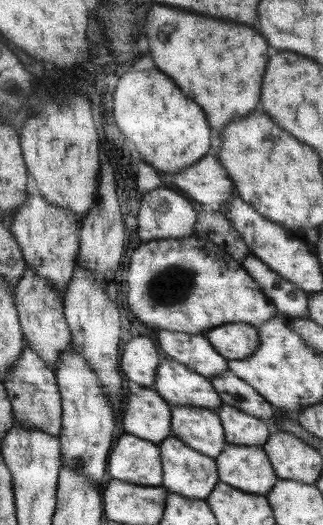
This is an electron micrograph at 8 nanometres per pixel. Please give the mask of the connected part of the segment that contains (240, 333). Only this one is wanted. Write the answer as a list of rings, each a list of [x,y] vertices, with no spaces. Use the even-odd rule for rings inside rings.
[[[225,323],[205,333],[215,351],[226,360],[245,359],[259,347],[258,331],[246,323]]]

